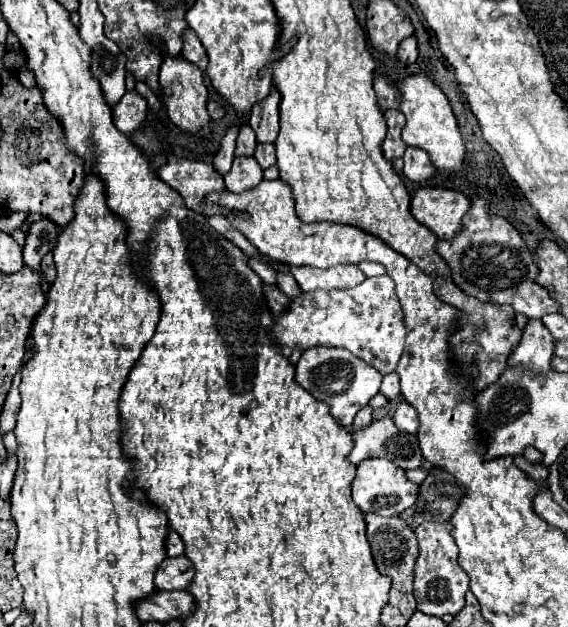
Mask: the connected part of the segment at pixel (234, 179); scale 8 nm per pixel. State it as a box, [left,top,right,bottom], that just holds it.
[224,158,262,192]

